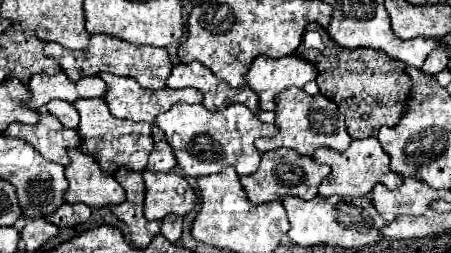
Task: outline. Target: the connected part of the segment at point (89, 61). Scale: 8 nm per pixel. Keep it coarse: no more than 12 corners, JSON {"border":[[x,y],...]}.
{"border":[[93,35],[83,51],[45,43],[75,83],[109,71],[163,89],[163,47]]}

